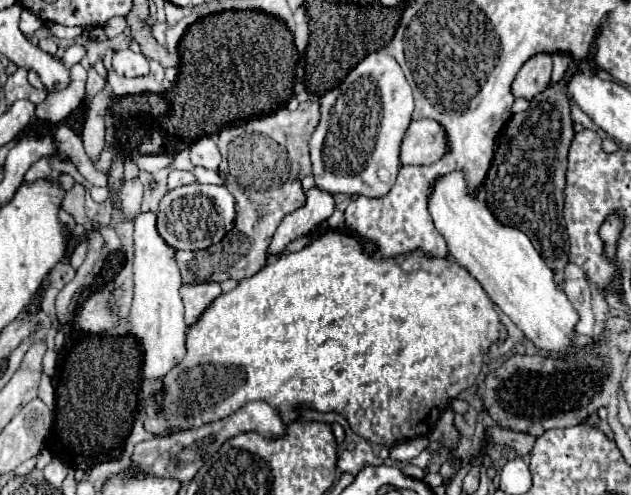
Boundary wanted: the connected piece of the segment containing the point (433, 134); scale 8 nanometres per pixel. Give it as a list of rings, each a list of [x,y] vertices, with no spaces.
[[[412,121],[400,145],[402,165],[432,165],[446,153],[446,135],[436,121]]]

